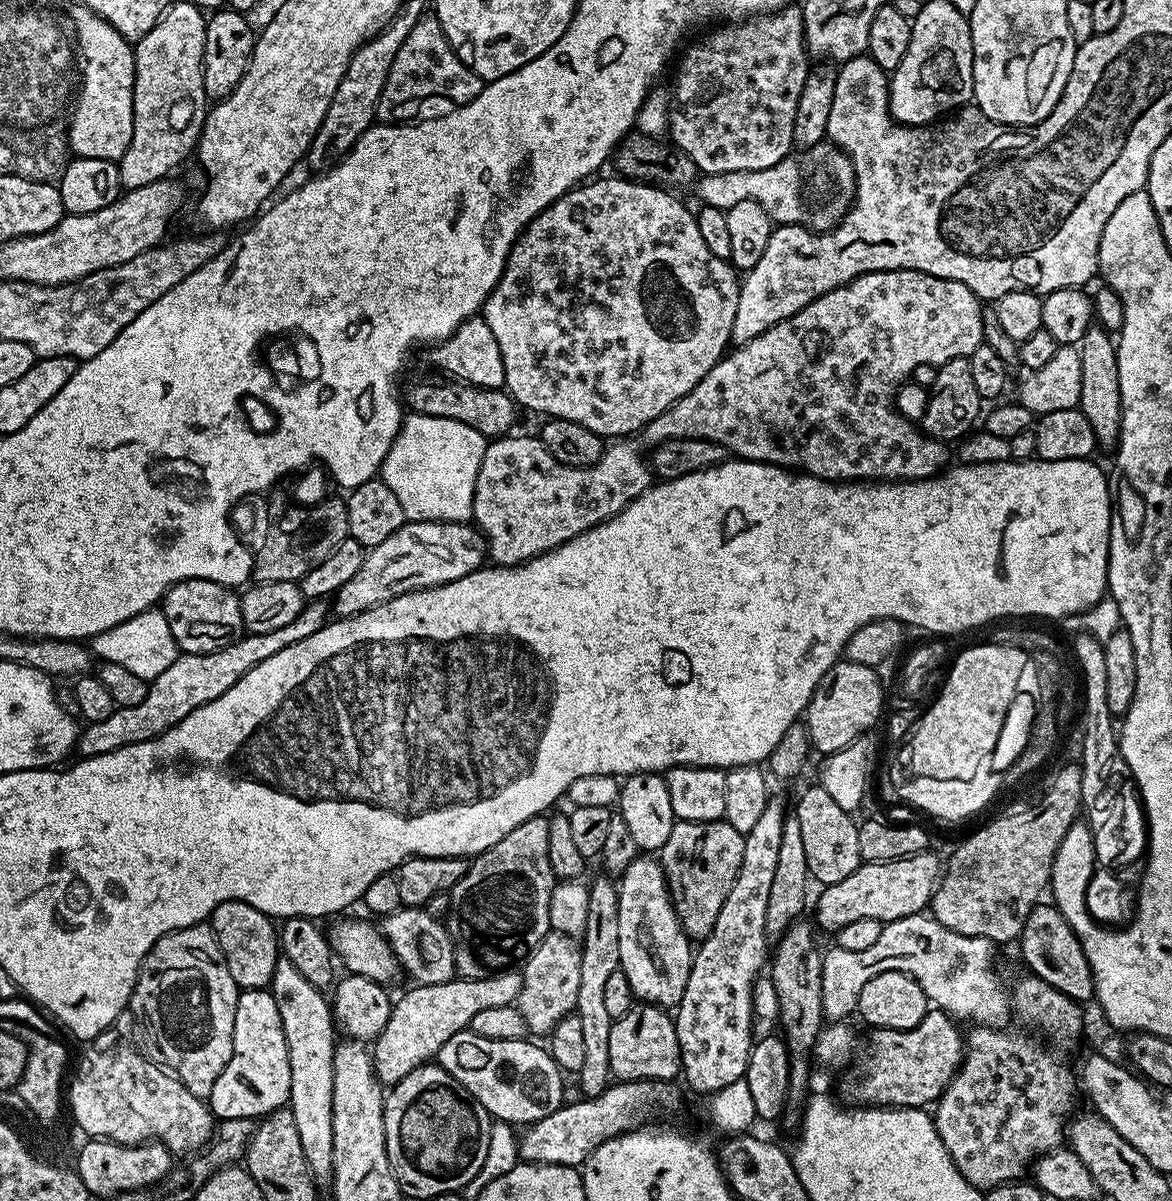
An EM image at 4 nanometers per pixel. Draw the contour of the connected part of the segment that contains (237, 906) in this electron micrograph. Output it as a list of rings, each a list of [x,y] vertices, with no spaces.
[[[231,900],[213,910],[210,923],[224,955],[226,970],[230,970],[230,978],[234,978],[236,987],[241,990],[267,989],[274,978],[274,966],[282,959],[280,937],[273,917],[246,902]]]

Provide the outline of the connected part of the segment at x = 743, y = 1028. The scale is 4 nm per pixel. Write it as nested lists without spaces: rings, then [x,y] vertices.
[[[776,798],[769,799],[766,810],[758,817],[758,823],[744,833],[742,846],[742,866],[738,870],[738,878],[734,878],[734,886],[718,912],[718,922],[714,922],[714,930],[699,941],[692,958],[690,978],[686,978],[686,990],[682,994],[682,1002],[674,1009],[678,1046],[680,1047],[680,1071],[685,1080],[696,1092],[711,1094],[730,1086],[730,1082],[743,1080],[744,1071],[750,1058],[750,1050],[754,1043],[752,1036],[752,987],[756,977],[761,975],[763,966],[770,956],[770,937],[766,935],[766,901],[770,899],[770,886],[774,878],[774,870],[778,863],[779,847],[782,846],[782,826],[786,809]]]

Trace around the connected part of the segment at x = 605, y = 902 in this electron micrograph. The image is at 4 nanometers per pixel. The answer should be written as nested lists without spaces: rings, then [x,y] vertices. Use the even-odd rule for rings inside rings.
[[[600,874],[594,882],[589,883],[590,901],[580,942],[578,1002],[575,1011],[575,1015],[581,1019],[581,1031],[584,1031],[585,1060],[576,1073],[576,1079],[580,1084],[579,1093],[585,1099],[595,1099],[602,1094],[612,1078],[609,1052],[610,1030],[614,1022],[606,1009],[606,983],[620,967],[617,894],[617,885],[607,875]]]

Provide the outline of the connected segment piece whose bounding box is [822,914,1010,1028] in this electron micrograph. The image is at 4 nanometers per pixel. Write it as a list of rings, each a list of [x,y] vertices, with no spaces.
[[[930,914],[887,921],[882,934],[878,934],[878,938],[866,950],[842,950],[835,946],[829,948],[829,952],[827,949],[823,953],[822,962],[822,1010],[829,1021],[840,1022],[848,1018],[848,1015],[853,1015],[856,1012],[858,994],[862,994],[862,986],[866,986],[870,978],[878,978],[878,974],[887,972],[901,972],[914,978],[914,982],[922,986],[926,998],[939,1011],[946,1012],[959,1021],[973,1020],[971,1023],[976,1026],[998,1028],[1007,1025],[1008,1016],[1010,1020],[1010,992],[1006,984],[1004,988],[995,966],[992,965],[992,959],[997,952],[992,941],[985,936],[958,934],[942,926],[942,922],[938,922]]]

